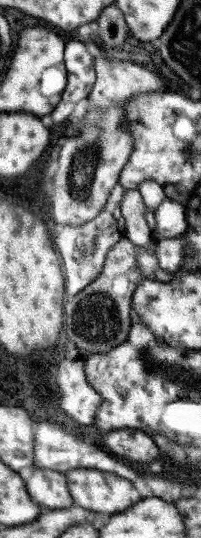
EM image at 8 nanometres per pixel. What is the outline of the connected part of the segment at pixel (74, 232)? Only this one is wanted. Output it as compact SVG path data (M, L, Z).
M115 184L110 190L105 206L89 221L74 225L63 226L61 230L52 235L52 247L60 257L63 280L65 280L65 294L74 296L83 290L87 284L91 284L101 271L103 260L107 250L124 236L124 220L120 213L120 200L125 194L125 189L119 184Z

